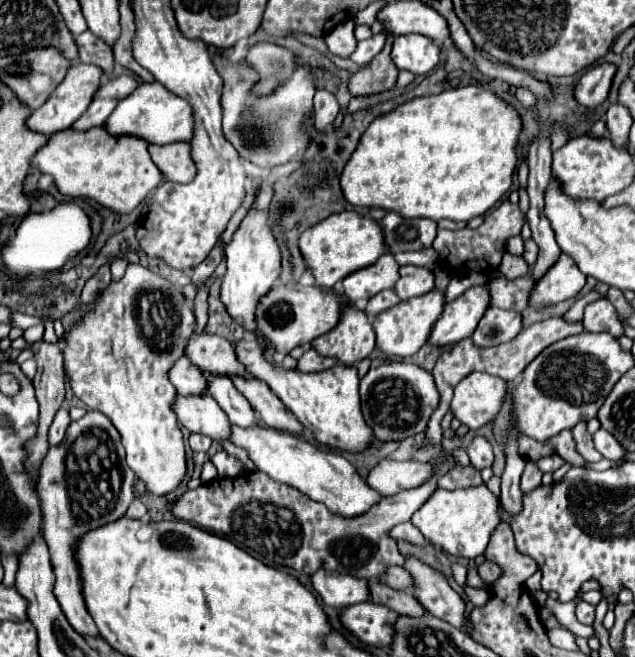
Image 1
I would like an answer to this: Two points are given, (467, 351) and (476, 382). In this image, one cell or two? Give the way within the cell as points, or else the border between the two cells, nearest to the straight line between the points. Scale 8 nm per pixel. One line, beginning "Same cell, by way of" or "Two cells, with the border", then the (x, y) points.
Two cells, with the border (450, 410), (450, 403), (452, 402), (456, 385), (470, 373), (484, 372), (495, 375), (506, 380), (509, 384)

